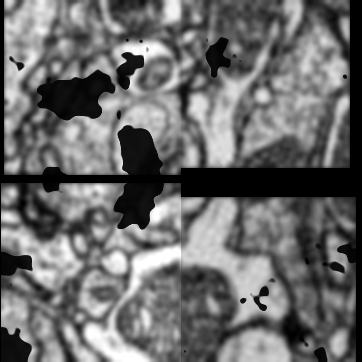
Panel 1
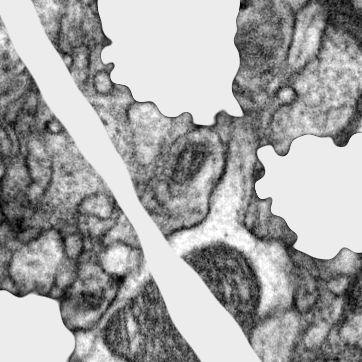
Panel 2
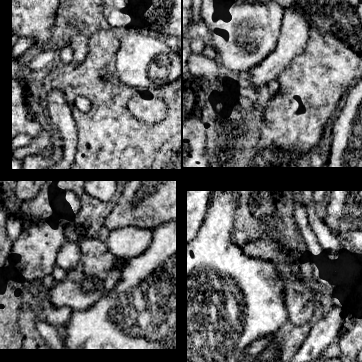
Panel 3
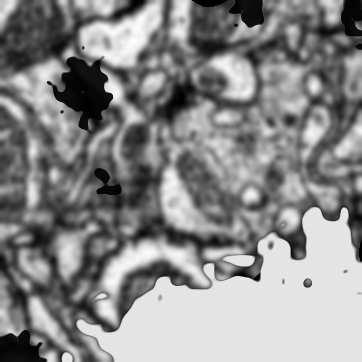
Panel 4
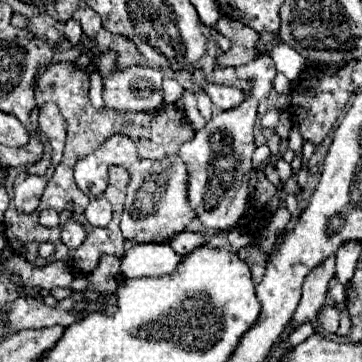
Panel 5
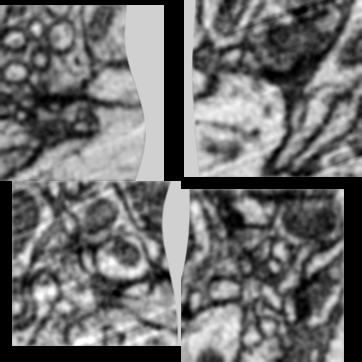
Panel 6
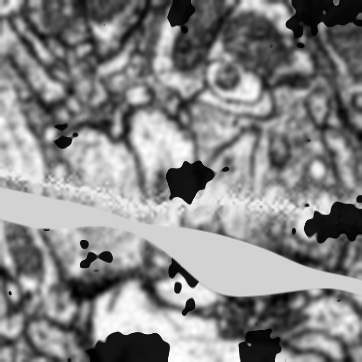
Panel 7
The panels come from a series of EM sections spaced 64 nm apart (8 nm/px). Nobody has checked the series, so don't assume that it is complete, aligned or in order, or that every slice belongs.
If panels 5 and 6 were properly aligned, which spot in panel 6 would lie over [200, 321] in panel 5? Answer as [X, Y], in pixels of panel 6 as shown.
[226, 138]

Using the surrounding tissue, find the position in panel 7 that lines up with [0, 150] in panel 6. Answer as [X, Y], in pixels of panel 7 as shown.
[329, 331]

